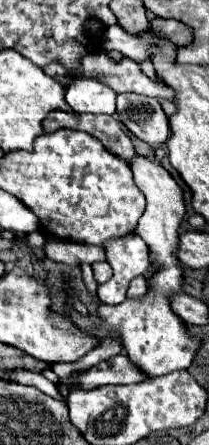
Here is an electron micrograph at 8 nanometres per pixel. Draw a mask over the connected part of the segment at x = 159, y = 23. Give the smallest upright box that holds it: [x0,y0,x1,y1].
[151,17,193,47]

